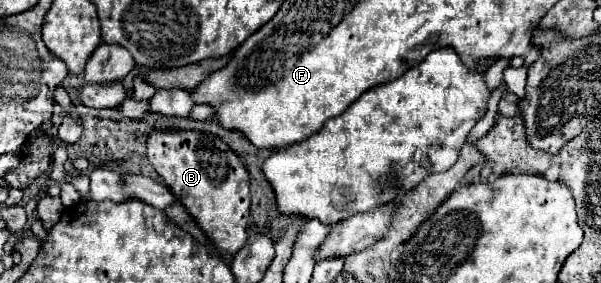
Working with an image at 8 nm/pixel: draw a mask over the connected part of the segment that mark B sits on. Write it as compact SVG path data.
M154 128L146 142L146 156L154 170L164 178L164 184L176 192L180 204L192 212L212 244L220 250L236 254L246 244L246 226L250 220L250 172L244 160L218 136L198 130L162 130Z

